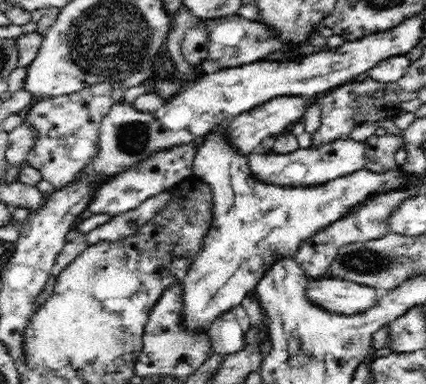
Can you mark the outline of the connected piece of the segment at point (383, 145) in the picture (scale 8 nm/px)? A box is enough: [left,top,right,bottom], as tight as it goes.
[365,133,405,173]

